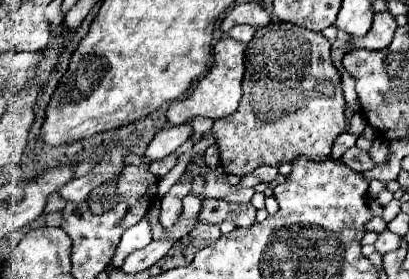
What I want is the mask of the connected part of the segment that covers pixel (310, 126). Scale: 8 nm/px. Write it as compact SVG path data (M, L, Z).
M273 21L267 27L259 29L255 33L255 37L247 43L245 49L245 77L243 77L243 97L239 101L239 107L233 115L225 117L225 119L217 119L213 125L213 133L219 145L219 159L223 163L225 173L229 175L237 175L237 177L245 177L249 171L255 171L261 165L271 165L271 167L279 167L281 163L293 163L293 159L297 157L307 157L313 161L321 161L327 159L331 153L331 145L333 141L345 131L345 99L343 99L343 91L341 91L341 77L339 71L335 69L333 61L331 61L331 43L321 35L321 33L313 33L307 29L301 29L297 25L291 23L281 23L281 21Z

